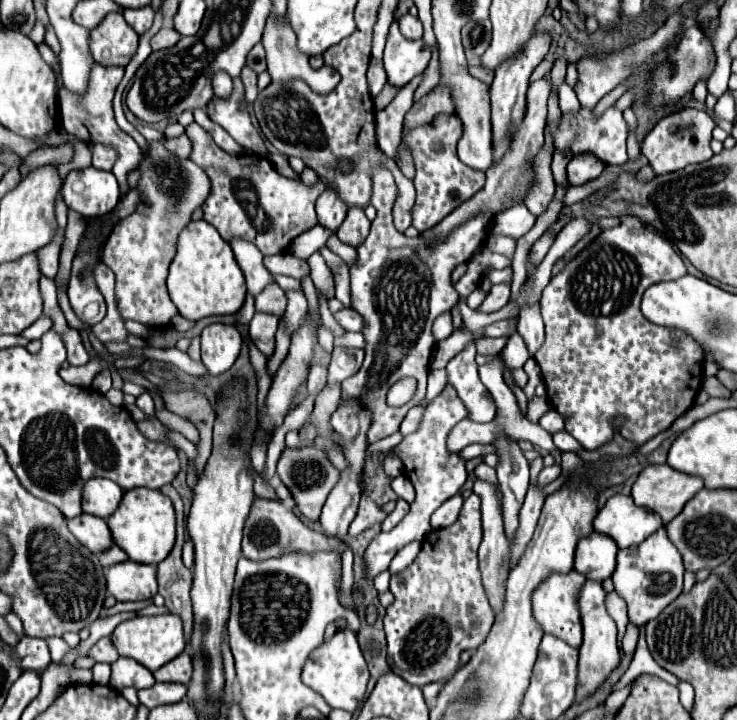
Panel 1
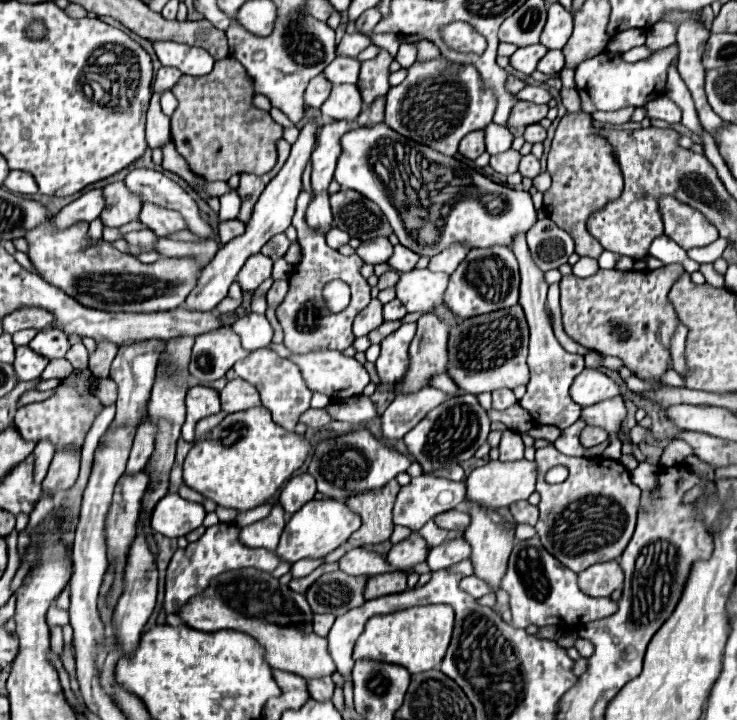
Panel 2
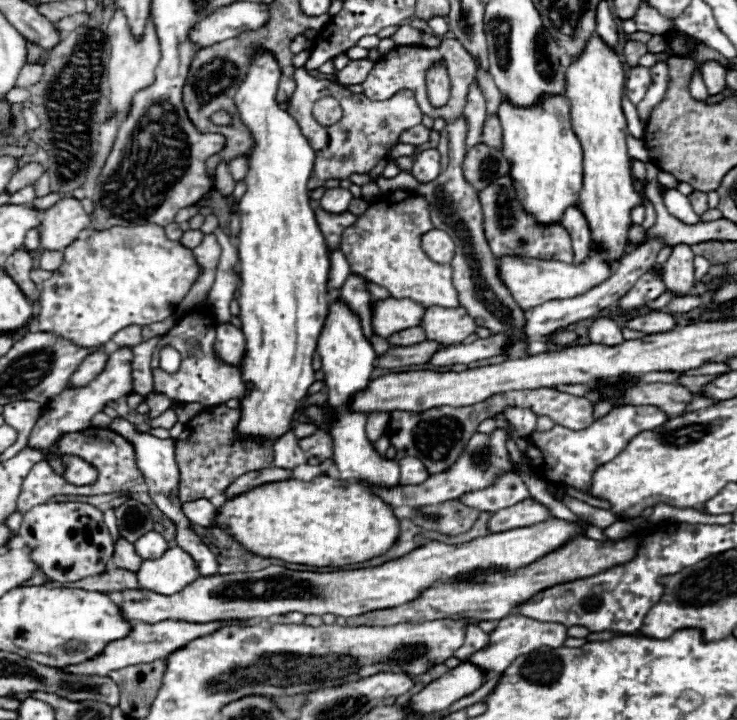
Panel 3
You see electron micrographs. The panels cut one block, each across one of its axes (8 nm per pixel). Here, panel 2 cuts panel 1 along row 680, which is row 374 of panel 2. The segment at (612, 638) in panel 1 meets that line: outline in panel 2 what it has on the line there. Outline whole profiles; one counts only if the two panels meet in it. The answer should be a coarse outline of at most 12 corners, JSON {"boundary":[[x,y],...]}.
{"boundary":[[584,368],[570,386],[580,406],[618,394],[606,374]]}

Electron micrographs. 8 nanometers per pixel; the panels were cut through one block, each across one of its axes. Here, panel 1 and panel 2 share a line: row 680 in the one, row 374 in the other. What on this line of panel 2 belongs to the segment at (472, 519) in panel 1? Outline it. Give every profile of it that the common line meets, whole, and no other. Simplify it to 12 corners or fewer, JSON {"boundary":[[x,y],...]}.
{"boundary":[[434,314],[416,322],[400,392],[446,372],[448,326]]}

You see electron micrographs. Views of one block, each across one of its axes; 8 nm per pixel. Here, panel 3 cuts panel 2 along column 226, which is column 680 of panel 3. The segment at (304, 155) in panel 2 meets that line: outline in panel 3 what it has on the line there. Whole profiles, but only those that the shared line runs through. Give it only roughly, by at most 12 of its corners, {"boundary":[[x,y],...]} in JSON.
{"boundary":[[688,244],[672,246],[666,288],[680,296],[694,288],[694,252]]}

